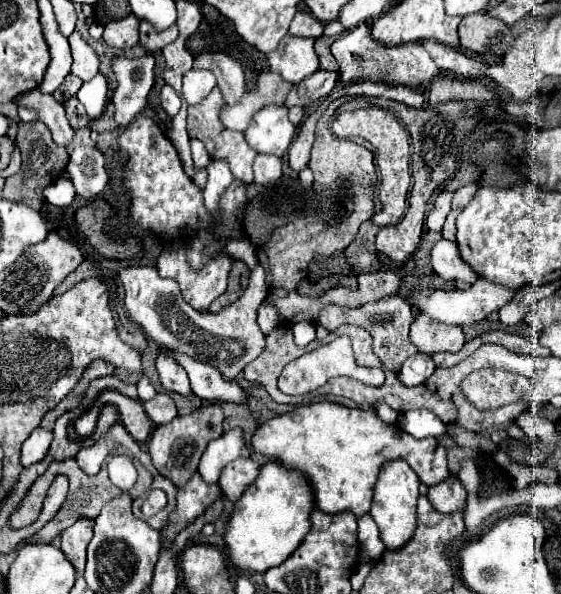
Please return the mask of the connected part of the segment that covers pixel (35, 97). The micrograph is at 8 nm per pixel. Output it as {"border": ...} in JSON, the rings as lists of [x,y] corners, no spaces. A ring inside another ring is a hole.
{"border":[[[34,89],[30,93],[24,93],[16,99],[18,105],[24,105],[24,107],[32,107],[38,111],[38,119],[42,123],[46,123],[52,131],[52,139],[58,143],[58,145],[66,145],[70,143],[72,139],[72,127],[68,123],[65,109],[63,104],[56,103],[52,95],[44,95],[40,89]]]}

